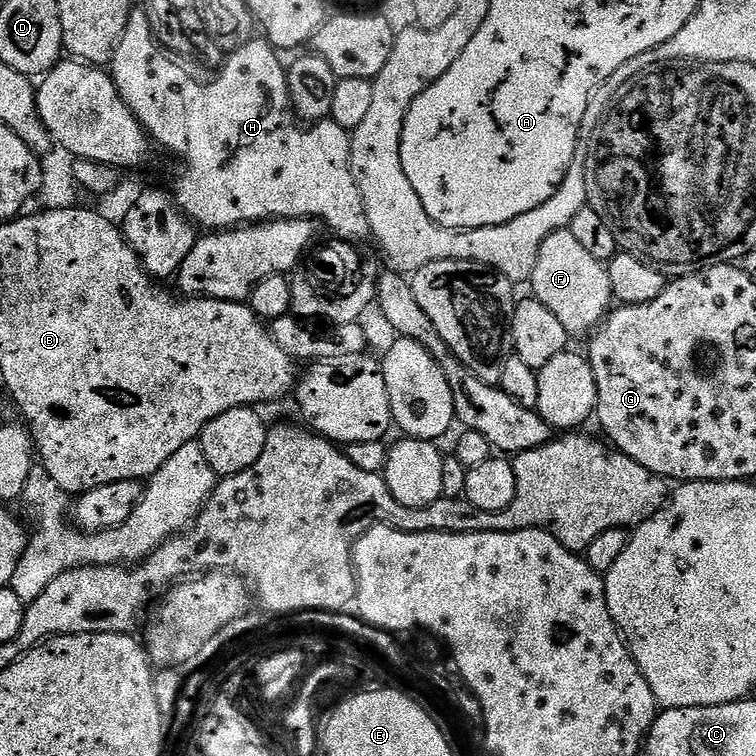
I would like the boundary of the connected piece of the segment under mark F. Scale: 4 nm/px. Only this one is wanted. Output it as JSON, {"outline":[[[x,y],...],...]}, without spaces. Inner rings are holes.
{"outline":[[[571,230],[557,231],[542,242],[542,250],[538,254],[538,262],[534,266],[534,274],[530,281],[531,295],[573,337],[587,337],[608,315],[614,304],[610,278],[605,261],[594,258],[582,245],[574,239]]]}

